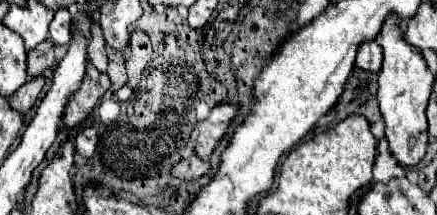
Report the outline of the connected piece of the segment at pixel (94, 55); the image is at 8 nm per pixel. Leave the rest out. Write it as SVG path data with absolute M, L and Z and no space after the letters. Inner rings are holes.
M93 22L93 36L89 40L89 62L105 72L107 70L107 60L105 60L105 40L103 40L103 32L101 32L101 26L97 22Z

